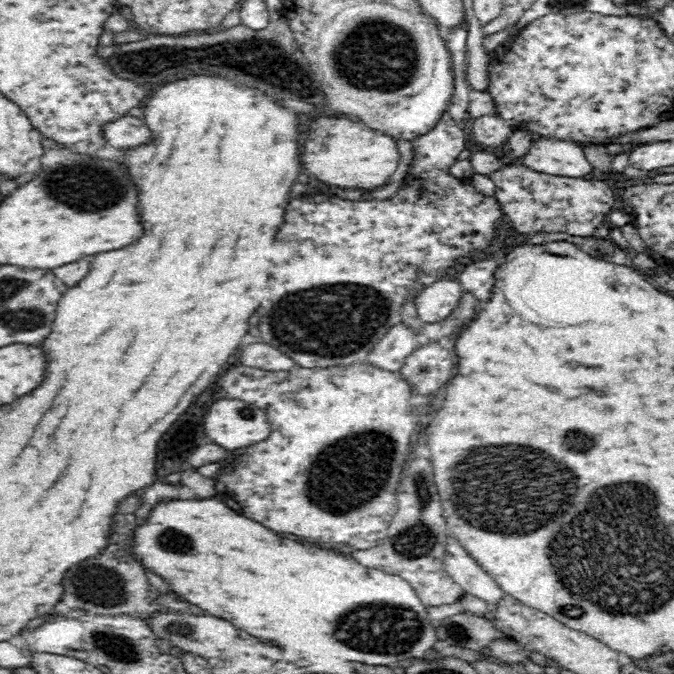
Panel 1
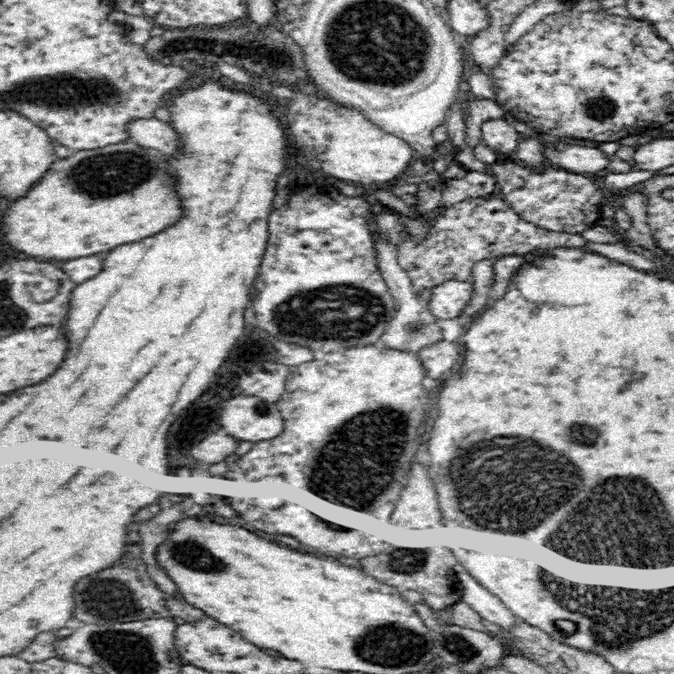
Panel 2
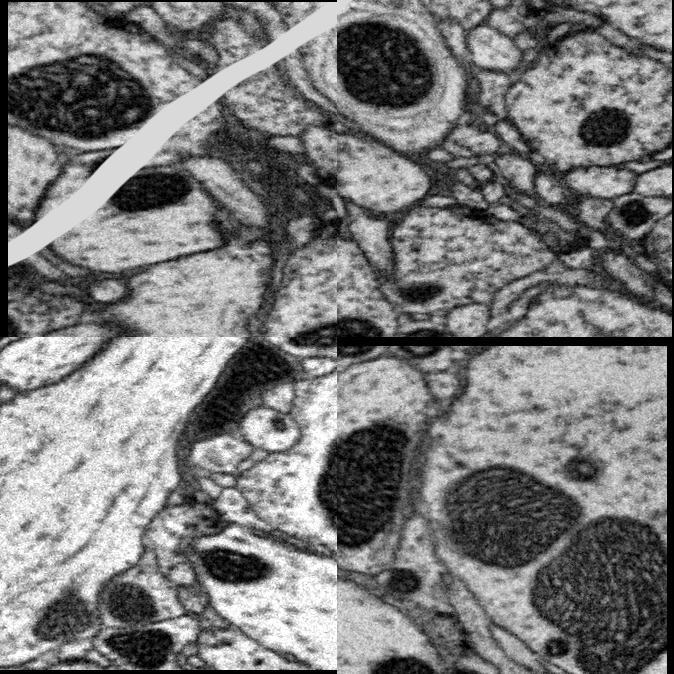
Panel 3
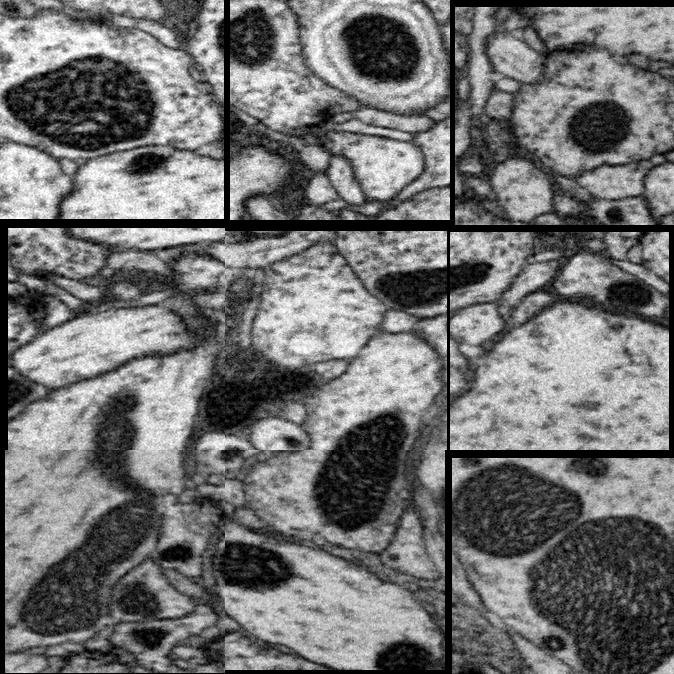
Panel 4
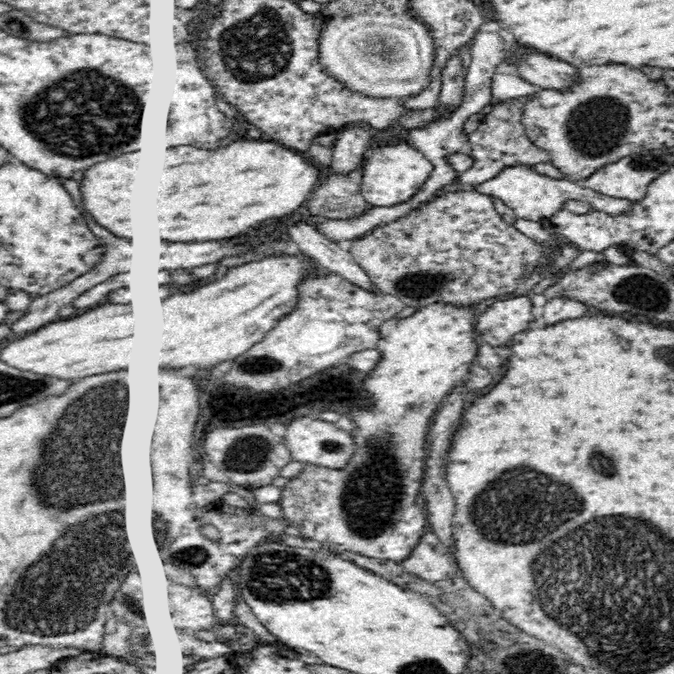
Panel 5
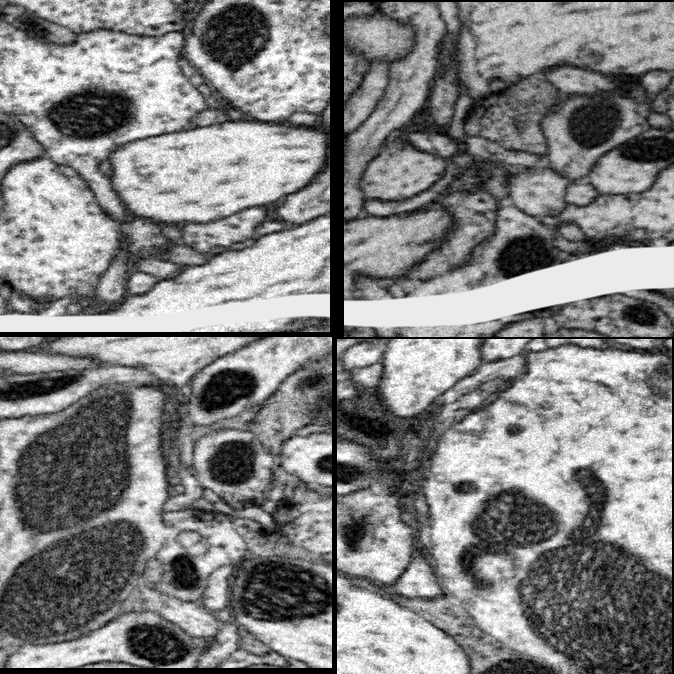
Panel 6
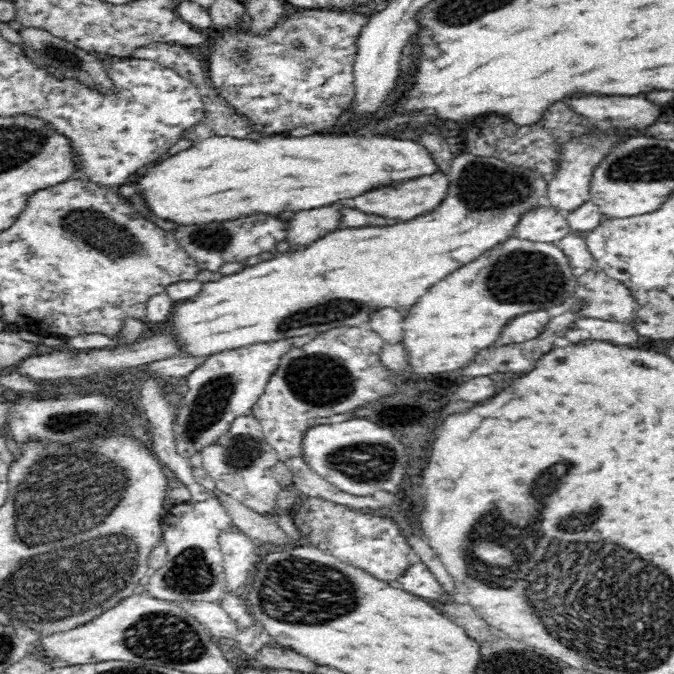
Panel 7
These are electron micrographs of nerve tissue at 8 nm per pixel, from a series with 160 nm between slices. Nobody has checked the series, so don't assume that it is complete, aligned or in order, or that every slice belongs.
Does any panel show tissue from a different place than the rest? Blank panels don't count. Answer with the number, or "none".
none

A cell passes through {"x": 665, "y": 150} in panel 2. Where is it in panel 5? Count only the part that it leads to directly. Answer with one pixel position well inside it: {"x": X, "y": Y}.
{"x": 673, "y": 201}

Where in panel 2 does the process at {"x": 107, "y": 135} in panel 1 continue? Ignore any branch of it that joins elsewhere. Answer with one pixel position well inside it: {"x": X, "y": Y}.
{"x": 149, "y": 132}

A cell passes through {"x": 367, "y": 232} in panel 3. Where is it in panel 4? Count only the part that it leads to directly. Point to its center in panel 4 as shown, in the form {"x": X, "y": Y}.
{"x": 341, "y": 174}

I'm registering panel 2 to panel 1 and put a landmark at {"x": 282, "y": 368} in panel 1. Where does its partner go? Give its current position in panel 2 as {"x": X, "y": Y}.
{"x": 283, "y": 360}

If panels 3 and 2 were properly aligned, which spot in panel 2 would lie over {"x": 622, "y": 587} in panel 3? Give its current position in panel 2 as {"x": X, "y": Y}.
{"x": 625, "y": 561}

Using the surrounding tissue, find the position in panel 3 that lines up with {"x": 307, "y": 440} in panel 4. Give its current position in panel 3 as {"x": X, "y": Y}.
{"x": 313, "y": 434}

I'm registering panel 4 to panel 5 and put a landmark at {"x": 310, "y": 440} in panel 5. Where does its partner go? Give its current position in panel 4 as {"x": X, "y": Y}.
{"x": 292, "y": 446}

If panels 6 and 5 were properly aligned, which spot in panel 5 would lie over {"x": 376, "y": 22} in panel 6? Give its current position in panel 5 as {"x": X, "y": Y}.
{"x": 379, "y": 38}

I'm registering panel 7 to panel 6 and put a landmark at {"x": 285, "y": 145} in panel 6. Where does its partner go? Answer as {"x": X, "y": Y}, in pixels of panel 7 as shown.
{"x": 293, "y": 161}

